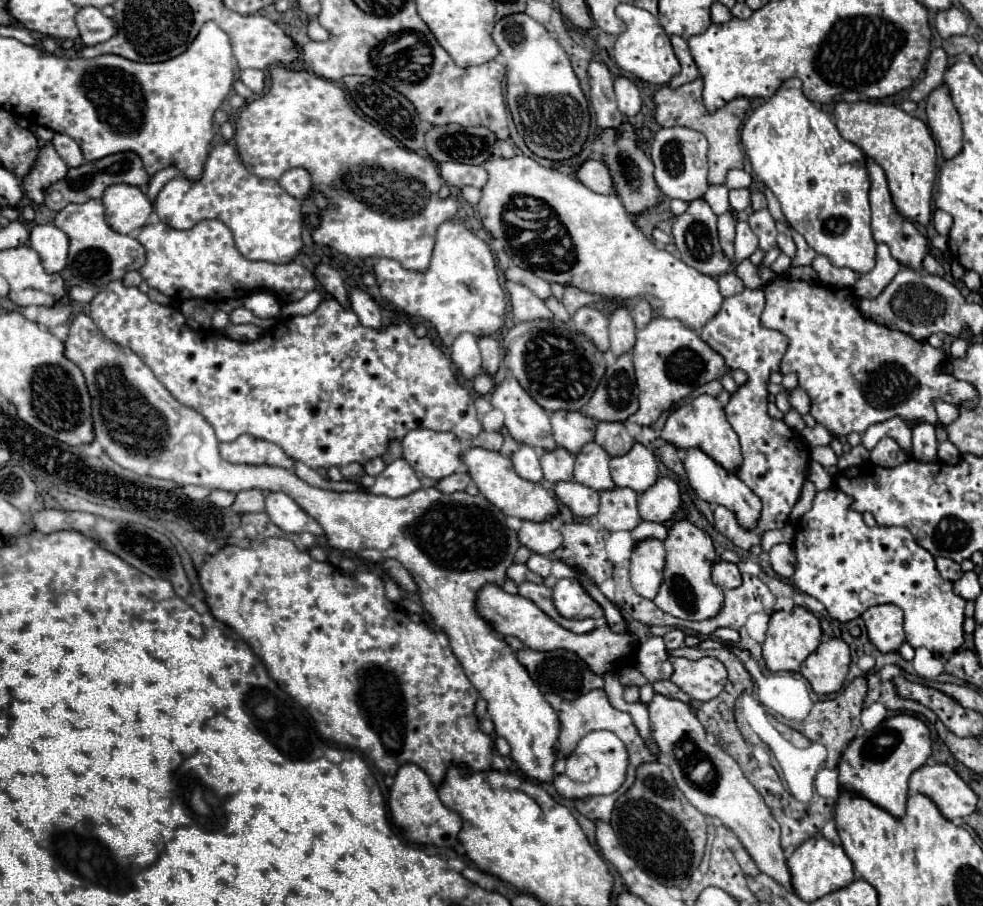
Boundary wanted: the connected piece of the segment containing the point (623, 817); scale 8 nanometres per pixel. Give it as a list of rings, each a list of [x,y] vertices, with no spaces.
[[[661,762],[639,766],[635,784],[615,804],[611,826],[615,828],[627,856],[631,856],[651,878],[665,886],[679,886],[691,876],[693,864],[697,868],[703,858],[707,820],[681,794],[675,786],[671,770]]]

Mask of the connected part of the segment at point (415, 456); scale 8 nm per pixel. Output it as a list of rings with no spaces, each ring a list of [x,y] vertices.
[[[411,430],[403,440],[401,440],[401,448],[403,448],[403,460],[409,462],[409,466],[433,480],[441,480],[445,476],[451,476],[457,466],[461,464],[461,452],[463,452],[463,444],[461,440],[451,434],[451,432],[433,432],[433,430]]]

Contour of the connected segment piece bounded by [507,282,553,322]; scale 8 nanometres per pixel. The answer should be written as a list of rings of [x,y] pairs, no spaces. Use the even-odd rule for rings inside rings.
[[[507,282],[507,292],[511,294],[513,316],[517,322],[527,322],[527,320],[535,320],[535,318],[543,318],[543,320],[553,318],[551,310],[545,306],[545,302],[539,300],[529,288],[515,284],[515,282]]]

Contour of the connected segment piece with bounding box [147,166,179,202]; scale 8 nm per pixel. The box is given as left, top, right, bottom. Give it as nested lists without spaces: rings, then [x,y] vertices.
[[[169,166],[169,168],[165,168],[165,170],[161,170],[161,172],[157,172],[153,178],[151,178],[151,182],[149,182],[149,188],[147,188],[147,196],[149,196],[149,200],[151,202],[155,202],[155,198],[157,198],[157,194],[159,194],[159,190],[171,180],[171,178],[175,178],[179,174],[179,170],[175,168],[175,166]]]

